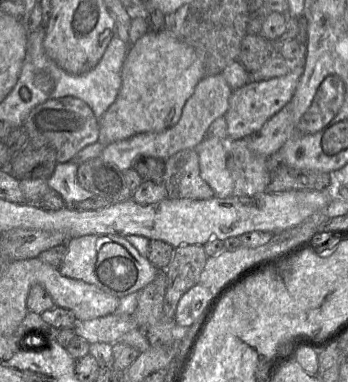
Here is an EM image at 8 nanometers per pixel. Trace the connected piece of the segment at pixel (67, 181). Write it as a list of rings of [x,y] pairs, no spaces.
[[[72,160],[57,163],[47,183],[50,189],[60,193],[66,206],[74,206],[94,196],[78,183],[77,165]]]

